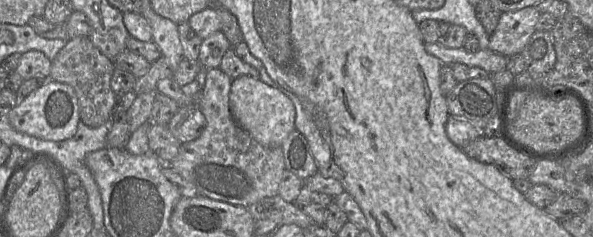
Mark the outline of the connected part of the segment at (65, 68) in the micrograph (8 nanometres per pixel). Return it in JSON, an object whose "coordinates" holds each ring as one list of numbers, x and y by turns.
{"coordinates":[[76,37,66,41,65,46,51,61,49,79,70,85,77,96,81,122,96,128,109,121,117,96,110,87,115,66,103,55,88,37]]}

